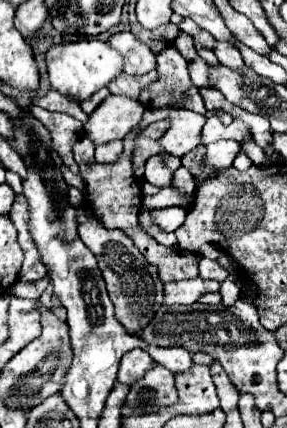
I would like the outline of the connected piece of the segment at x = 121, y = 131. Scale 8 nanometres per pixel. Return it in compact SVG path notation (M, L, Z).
M109 96L89 116L89 122L85 124L85 134L95 144L123 140L131 130L139 128L143 112L143 104L133 98Z

